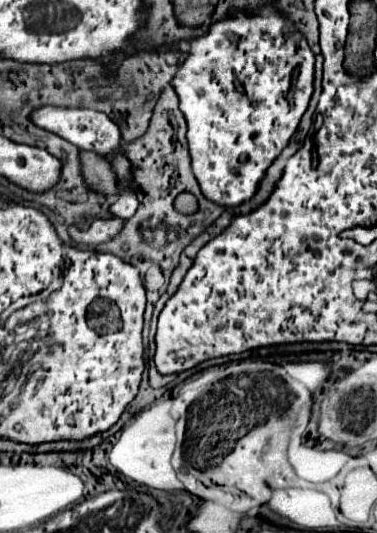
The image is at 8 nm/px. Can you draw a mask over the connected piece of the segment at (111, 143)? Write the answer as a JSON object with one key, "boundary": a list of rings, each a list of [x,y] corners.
{"boundary":[[[45,105],[36,107],[30,113],[30,119],[36,127],[43,128],[50,133],[54,133],[54,135],[58,135],[58,137],[62,137],[62,139],[66,139],[66,141],[70,141],[72,145],[76,145],[80,149],[96,151],[98,155],[112,155],[122,141],[120,131],[114,125],[114,121],[110,121],[110,117],[106,117],[104,113],[98,113],[98,111],[92,111],[92,109]]]}

